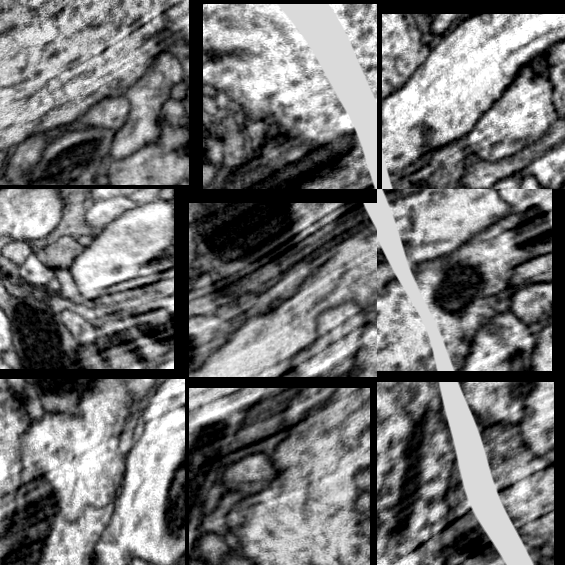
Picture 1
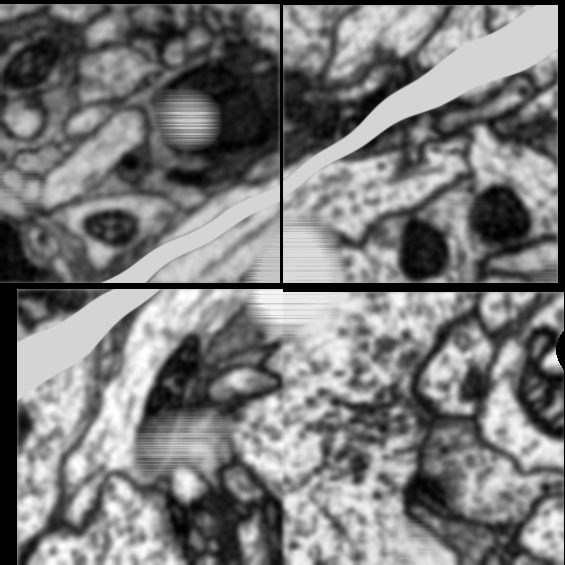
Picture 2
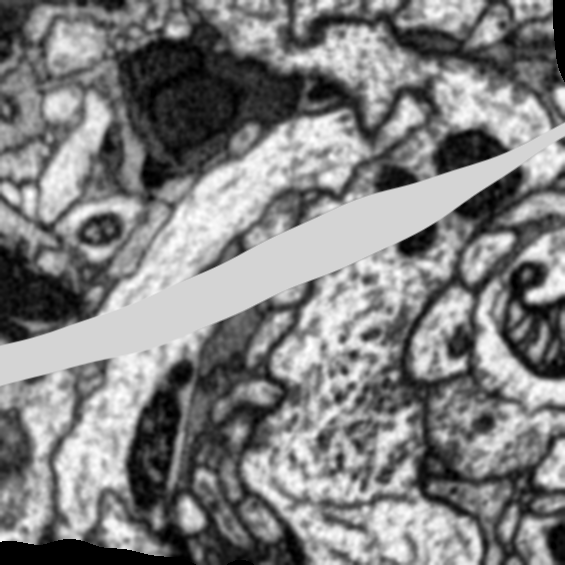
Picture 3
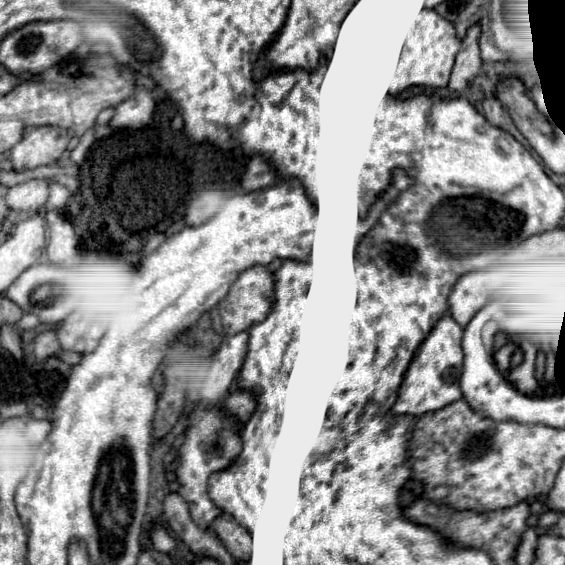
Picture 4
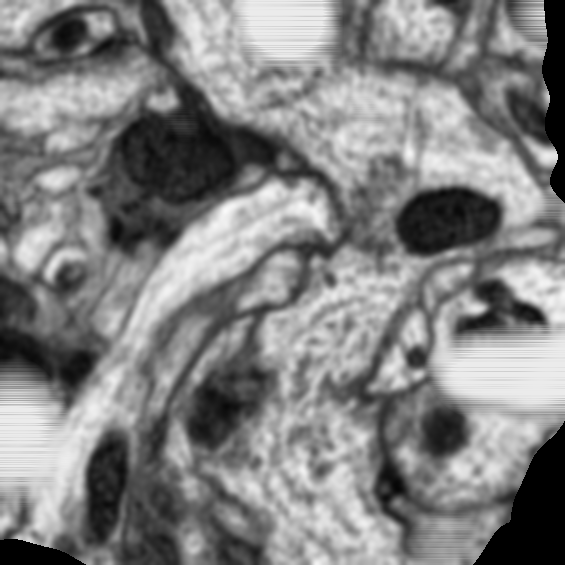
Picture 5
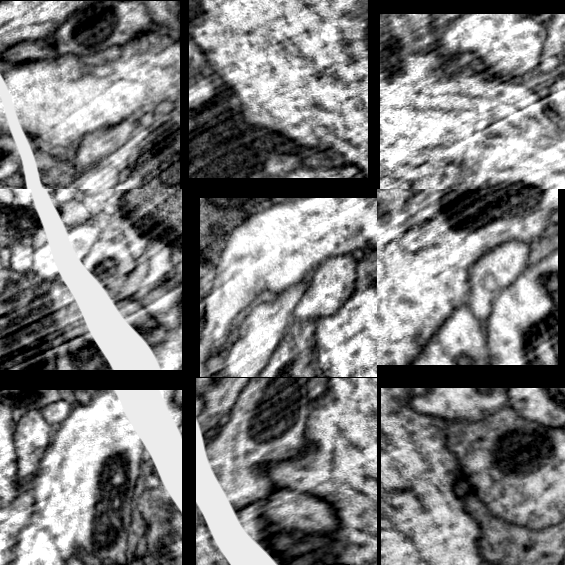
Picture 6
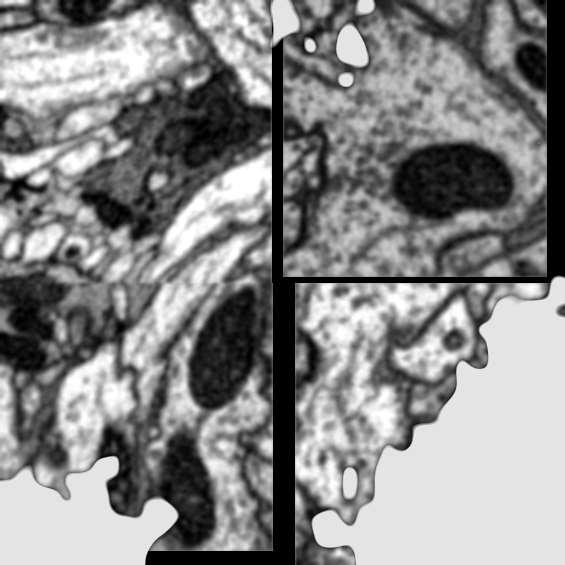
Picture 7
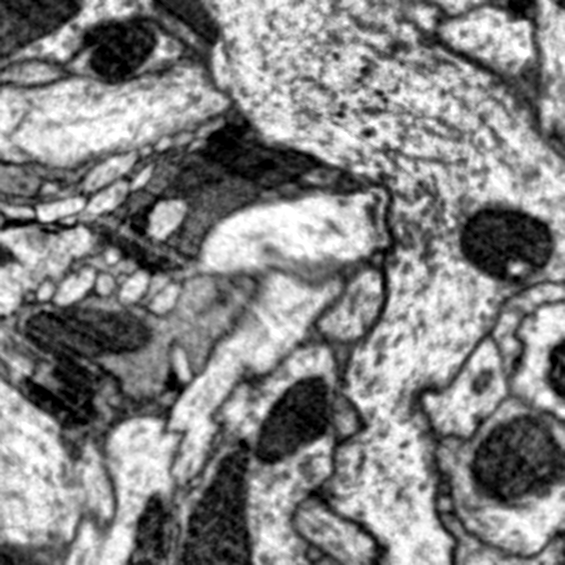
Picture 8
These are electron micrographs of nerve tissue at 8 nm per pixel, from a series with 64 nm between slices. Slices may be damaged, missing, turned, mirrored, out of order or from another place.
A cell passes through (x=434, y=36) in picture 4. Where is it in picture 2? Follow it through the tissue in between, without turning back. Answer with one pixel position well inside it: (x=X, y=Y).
(x=465, y=30)

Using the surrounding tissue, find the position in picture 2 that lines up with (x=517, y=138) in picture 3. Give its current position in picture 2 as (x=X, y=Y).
(x=542, y=199)

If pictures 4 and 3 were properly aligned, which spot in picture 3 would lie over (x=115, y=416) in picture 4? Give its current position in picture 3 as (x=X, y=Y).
(x=159, y=385)

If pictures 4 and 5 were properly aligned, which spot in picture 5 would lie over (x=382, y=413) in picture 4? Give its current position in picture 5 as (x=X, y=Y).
(x=358, y=389)

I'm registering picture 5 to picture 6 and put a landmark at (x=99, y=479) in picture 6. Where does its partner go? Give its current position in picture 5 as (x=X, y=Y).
(x=91, y=476)

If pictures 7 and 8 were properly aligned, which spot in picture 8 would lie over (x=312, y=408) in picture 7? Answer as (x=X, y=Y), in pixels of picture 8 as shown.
(x=347, y=455)

